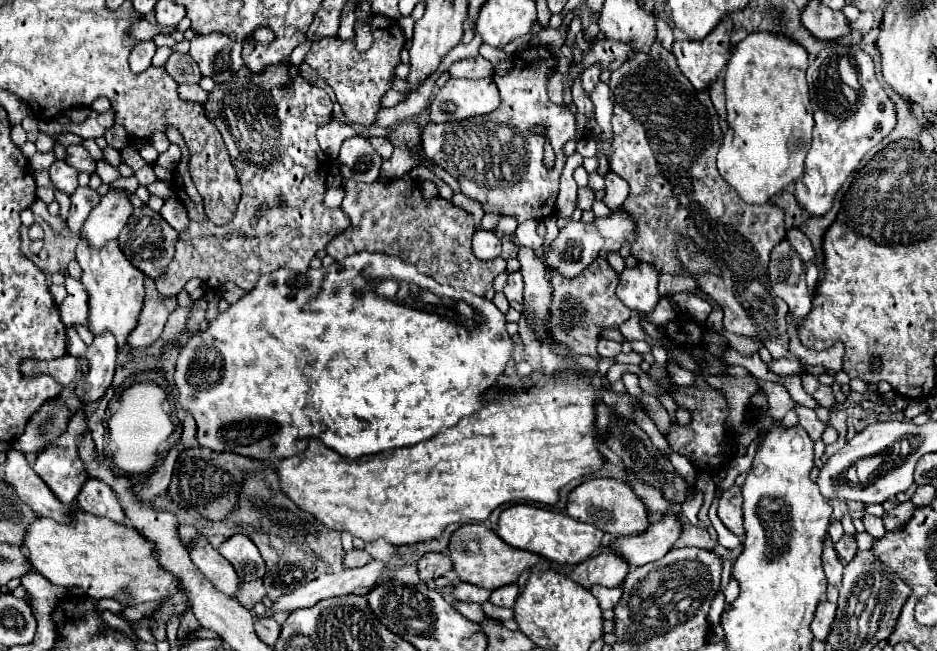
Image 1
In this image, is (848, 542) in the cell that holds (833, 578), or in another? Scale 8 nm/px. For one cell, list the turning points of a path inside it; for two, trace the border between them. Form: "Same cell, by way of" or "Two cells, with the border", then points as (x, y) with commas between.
Two cells, with the border (834, 544), (838, 558), (845, 565)

